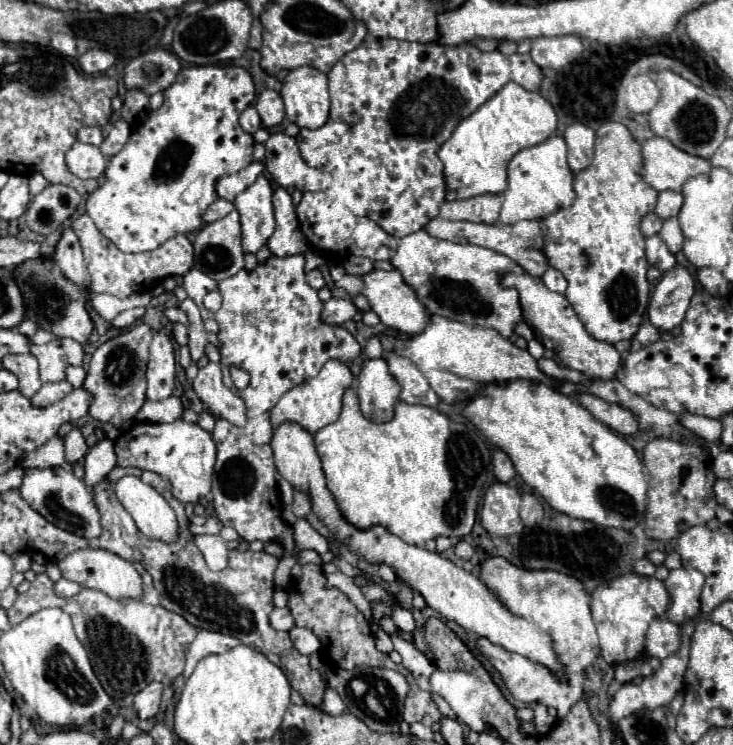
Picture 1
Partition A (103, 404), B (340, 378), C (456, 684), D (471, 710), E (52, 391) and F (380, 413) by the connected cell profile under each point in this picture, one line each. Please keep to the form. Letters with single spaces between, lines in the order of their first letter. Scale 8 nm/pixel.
A
B
C D
E
F

